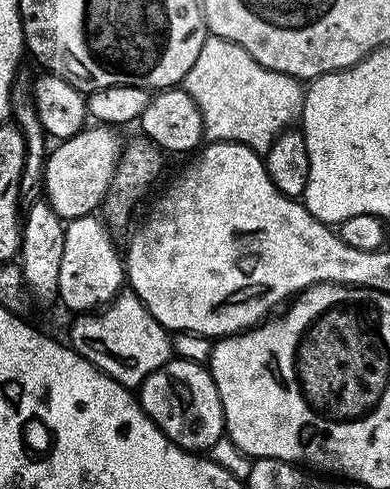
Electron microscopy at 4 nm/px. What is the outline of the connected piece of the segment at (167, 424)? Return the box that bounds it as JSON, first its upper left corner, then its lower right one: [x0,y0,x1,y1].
[140,359,226,451]

